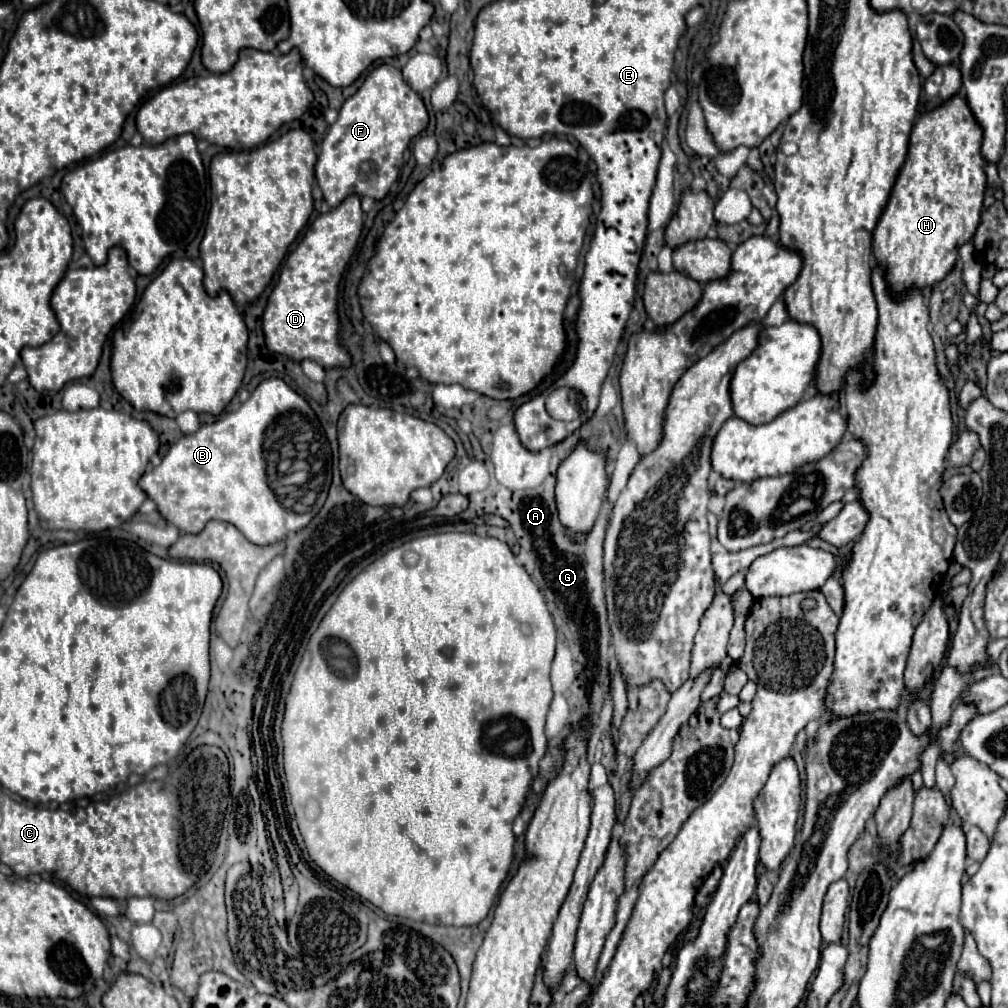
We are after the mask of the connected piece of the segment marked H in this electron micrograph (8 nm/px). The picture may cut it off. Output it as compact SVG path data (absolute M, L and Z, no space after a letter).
M960 94L918 116L906 162L872 240L876 262L886 268L886 278L896 294L912 286L926 288L940 282L954 268L958 248L974 236L986 190L980 142L982 128Z

